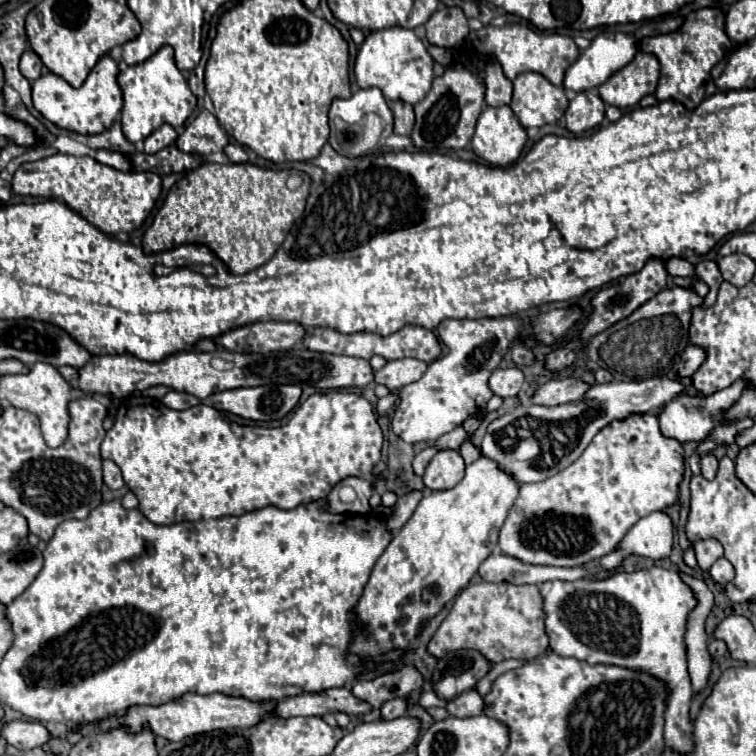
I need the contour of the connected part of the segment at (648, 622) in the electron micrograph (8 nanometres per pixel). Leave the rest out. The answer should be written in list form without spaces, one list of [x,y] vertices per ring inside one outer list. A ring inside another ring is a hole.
[[[651,567],[635,573],[615,573],[609,579],[577,579],[577,581],[547,581],[539,585],[543,595],[543,607],[547,611],[545,629],[551,639],[551,649],[563,657],[575,657],[591,665],[619,665],[631,667],[637,671],[647,671],[657,679],[663,679],[669,689],[667,711],[665,711],[665,745],[675,753],[689,755],[693,753],[693,723],[689,717],[691,705],[691,681],[687,673],[687,655],[685,655],[685,625],[691,607],[695,607],[695,597],[691,589],[679,579],[677,569]]]

